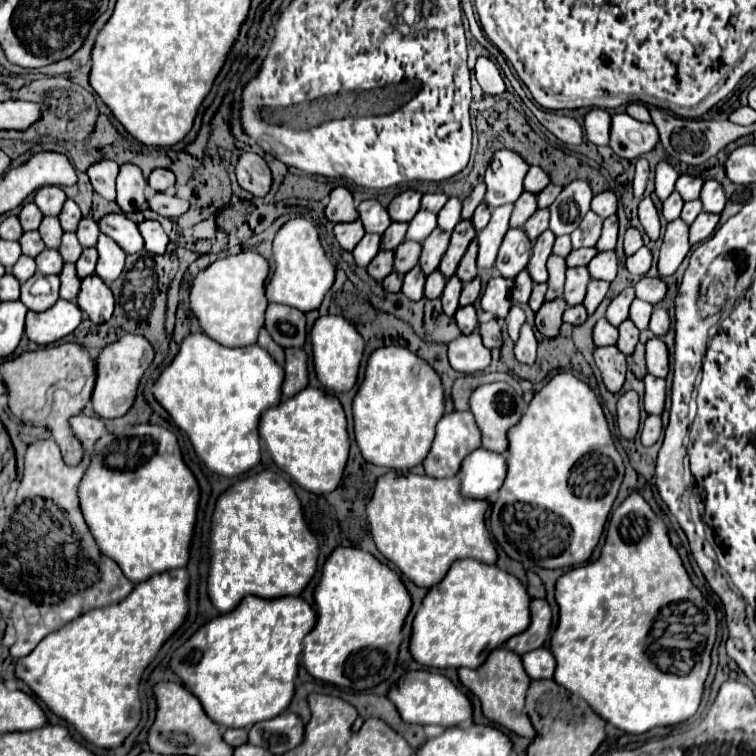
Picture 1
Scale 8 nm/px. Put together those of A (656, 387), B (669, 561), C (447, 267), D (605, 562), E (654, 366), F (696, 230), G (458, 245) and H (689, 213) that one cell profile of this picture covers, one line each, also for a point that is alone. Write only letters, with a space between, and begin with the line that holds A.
A
B D
C G
E
F
H

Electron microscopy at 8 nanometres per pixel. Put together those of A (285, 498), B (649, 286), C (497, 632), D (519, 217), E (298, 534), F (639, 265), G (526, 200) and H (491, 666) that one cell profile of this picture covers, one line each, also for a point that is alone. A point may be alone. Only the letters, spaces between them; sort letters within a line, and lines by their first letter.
A E
B
C
D G
F
H

